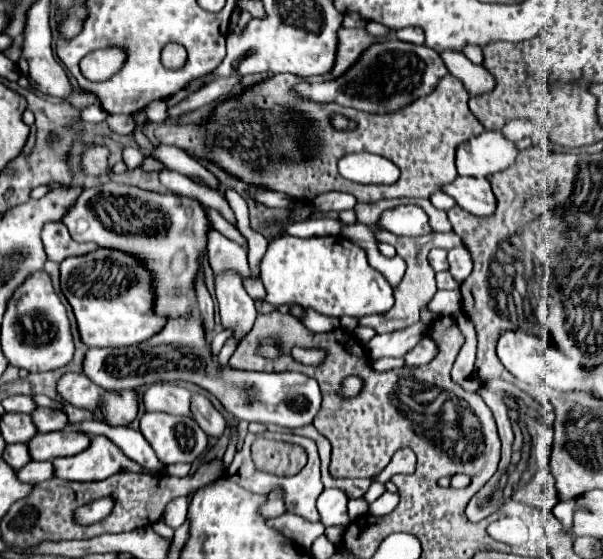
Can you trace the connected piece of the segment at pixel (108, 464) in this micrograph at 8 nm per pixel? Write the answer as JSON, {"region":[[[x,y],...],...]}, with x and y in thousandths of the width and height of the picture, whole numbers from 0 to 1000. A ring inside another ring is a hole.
{"region":[[[156,780],[149,787],[149,798],[136,812],[116,819],[96,819],[86,830],[90,830],[90,852],[129,862],[172,859],[206,837],[216,844],[245,844],[226,826],[216,826],[216,819],[196,809],[196,798],[189,798],[179,784],[169,780]]]}

